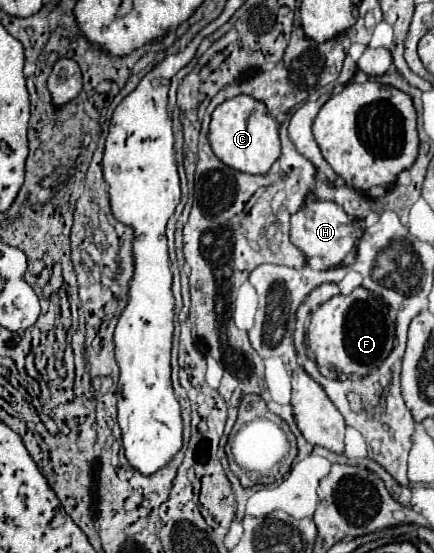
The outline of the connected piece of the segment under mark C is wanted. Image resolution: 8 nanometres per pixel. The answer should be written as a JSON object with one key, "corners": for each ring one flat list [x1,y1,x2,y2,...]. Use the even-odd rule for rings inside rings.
{"corners":[[237,95,233,99,223,101,211,115,209,123,209,143,213,153,229,167,251,173,251,175,265,175,269,167,281,155,279,143,279,123,267,113,267,107,249,95]]}

